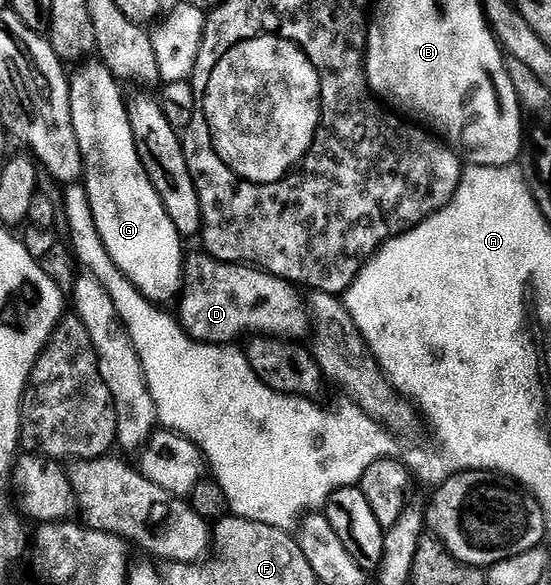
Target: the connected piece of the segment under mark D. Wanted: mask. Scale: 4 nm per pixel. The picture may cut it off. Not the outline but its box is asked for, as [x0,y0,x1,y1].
[176,252,312,345]

